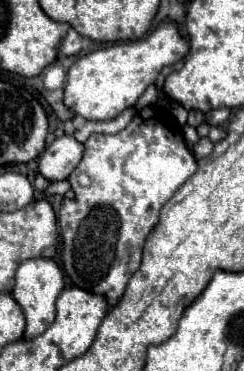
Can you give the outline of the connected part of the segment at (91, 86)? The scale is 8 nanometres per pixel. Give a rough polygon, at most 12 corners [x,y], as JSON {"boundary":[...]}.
{"boundary":[[166,18],[80,56],[64,104],[86,120],[134,106],[190,40]]}

